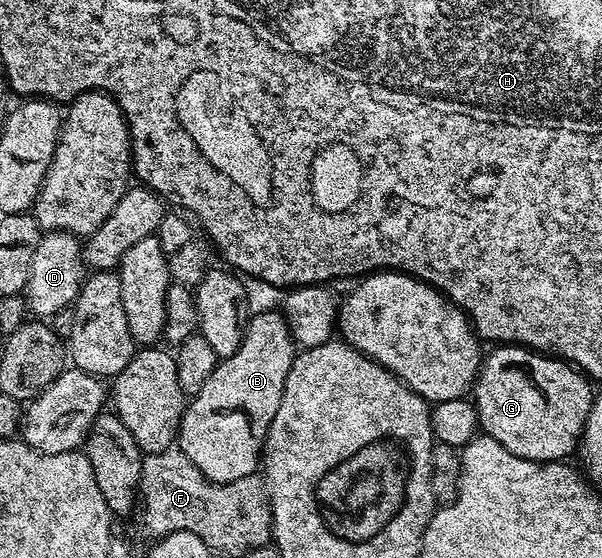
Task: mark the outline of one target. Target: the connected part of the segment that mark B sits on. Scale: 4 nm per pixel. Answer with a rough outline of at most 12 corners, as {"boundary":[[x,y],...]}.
{"boundary":[[280,311],[186,403],[177,444],[211,482],[258,471],[294,355]]}

